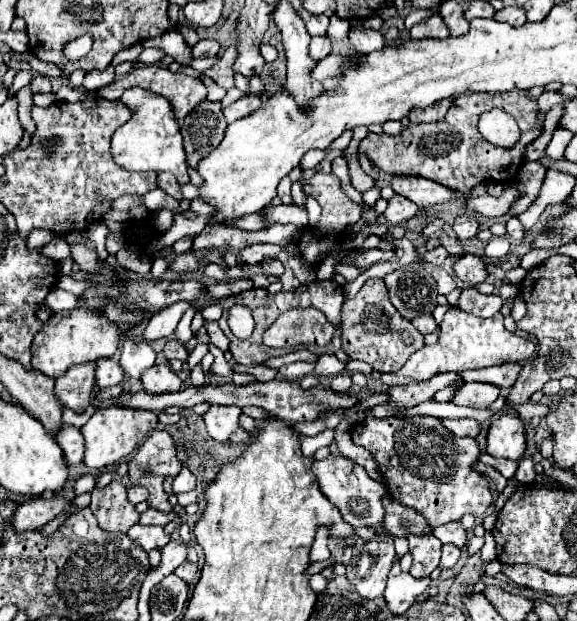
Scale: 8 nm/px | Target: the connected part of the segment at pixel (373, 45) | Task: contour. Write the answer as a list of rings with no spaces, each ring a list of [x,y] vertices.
[[[351,21],[349,41],[357,49],[359,55],[369,55],[371,51],[379,51],[385,47],[385,39],[379,31],[373,29],[361,29],[359,21]]]

